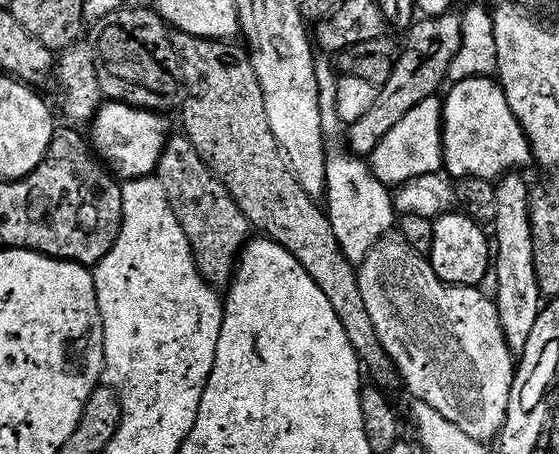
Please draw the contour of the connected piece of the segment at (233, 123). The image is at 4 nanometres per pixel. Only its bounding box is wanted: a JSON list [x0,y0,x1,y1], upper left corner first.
[171,32,401,392]

